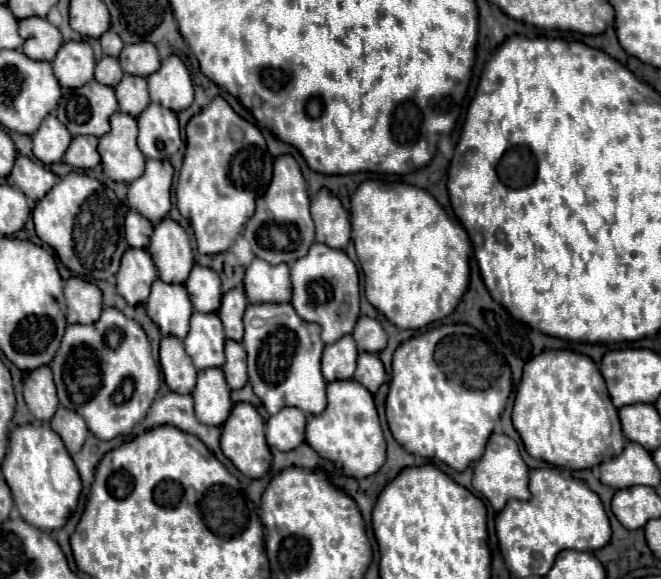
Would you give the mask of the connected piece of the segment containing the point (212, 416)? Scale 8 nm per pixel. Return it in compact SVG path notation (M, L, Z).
M205 368L197 376L197 386L193 390L195 412L203 424L223 426L233 402L231 390L225 382L221 368Z

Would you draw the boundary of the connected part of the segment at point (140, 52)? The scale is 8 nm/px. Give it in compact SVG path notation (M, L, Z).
M127 44L119 56L119 64L125 74L147 78L157 72L161 58L157 60L157 48L153 44Z

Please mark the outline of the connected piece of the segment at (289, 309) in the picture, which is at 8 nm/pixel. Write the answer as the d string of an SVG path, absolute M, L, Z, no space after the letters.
M249 304L243 316L243 324L245 324L243 346L247 350L249 382L255 394L261 398L267 412L277 414L285 406L297 406L309 416L321 414L327 406L327 396L325 396L327 382L321 374L321 352L325 346L319 338L321 328L315 322L301 320L291 304Z

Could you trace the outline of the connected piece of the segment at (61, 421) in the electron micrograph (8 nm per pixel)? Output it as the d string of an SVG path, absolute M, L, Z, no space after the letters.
M59 406L59 410L55 412L53 420L51 420L51 428L61 436L61 440L65 442L65 446L69 448L71 454L79 452L85 438L87 438L87 424L85 420L73 412L73 410L67 410L63 406Z

